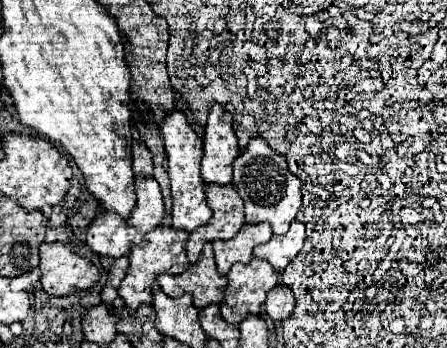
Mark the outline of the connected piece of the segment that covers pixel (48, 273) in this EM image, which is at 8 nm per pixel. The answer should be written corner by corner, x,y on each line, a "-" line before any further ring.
63,243
41,245
41,285
53,297
67,297
91,289
99,281
99,271
87,259
69,251

